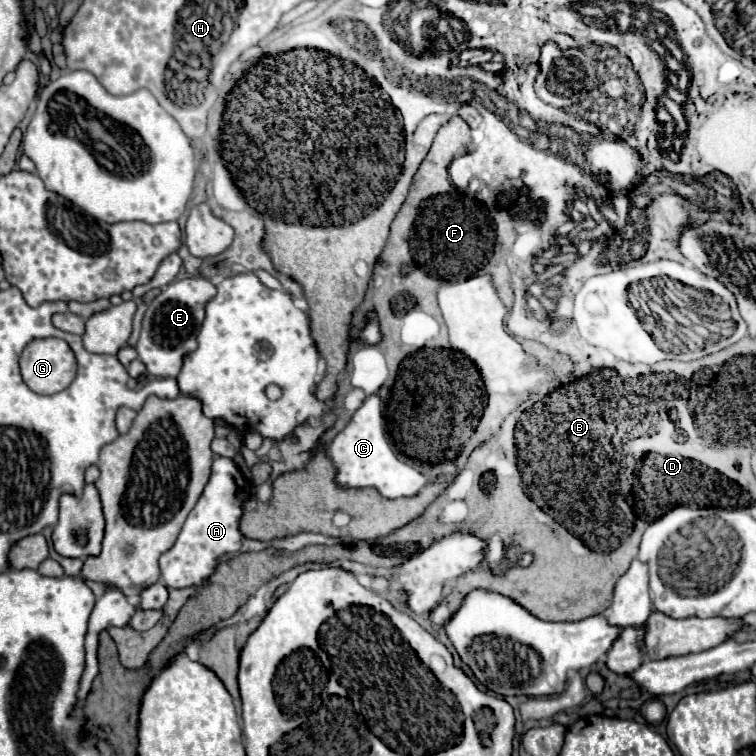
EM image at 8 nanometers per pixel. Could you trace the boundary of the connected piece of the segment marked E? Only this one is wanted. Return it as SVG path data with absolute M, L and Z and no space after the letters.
M182 278L168 284L146 308L144 320L142 320L142 332L140 340L136 344L138 358L144 362L146 370L154 376L162 378L176 378L178 370L182 368L182 362L186 354L194 352L194 346L198 346L198 330L202 328L204 316L206 316L206 302L214 298L216 286L208 278Z

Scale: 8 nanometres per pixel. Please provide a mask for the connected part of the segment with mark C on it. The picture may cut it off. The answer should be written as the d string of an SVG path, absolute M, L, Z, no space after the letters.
M368 396L364 404L356 410L350 424L334 438L334 442L328 448L328 456L332 456L332 464L336 470L334 482L338 488L376 488L384 498L396 500L414 496L420 492L420 478L422 478L423 464L408 462L408 458L402 458L402 452L398 450L386 429L383 416L383 403L378 396Z

